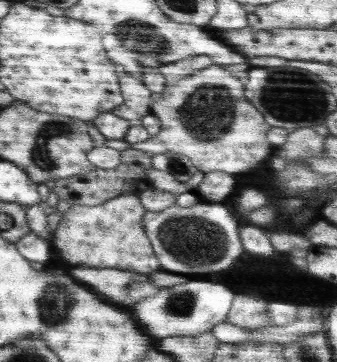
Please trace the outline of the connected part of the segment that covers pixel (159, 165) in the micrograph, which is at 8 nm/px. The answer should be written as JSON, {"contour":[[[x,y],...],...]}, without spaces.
{"contour":[[[170,154],[154,155],[151,166],[156,170],[165,170],[171,174],[175,180],[185,183],[188,190],[195,191],[196,187],[203,179],[200,172],[186,156]]]}

